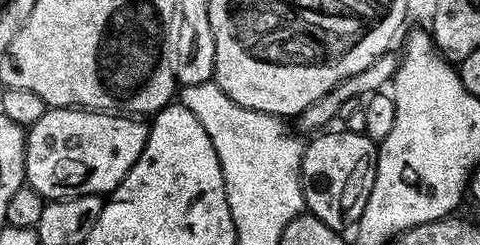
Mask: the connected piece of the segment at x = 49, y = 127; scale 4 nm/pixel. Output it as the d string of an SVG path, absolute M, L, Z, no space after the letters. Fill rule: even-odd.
M73 106L48 108L44 116L29 127L26 136L26 182L47 200L85 194L109 196L136 164L146 143L147 133L147 123L134 116Z

